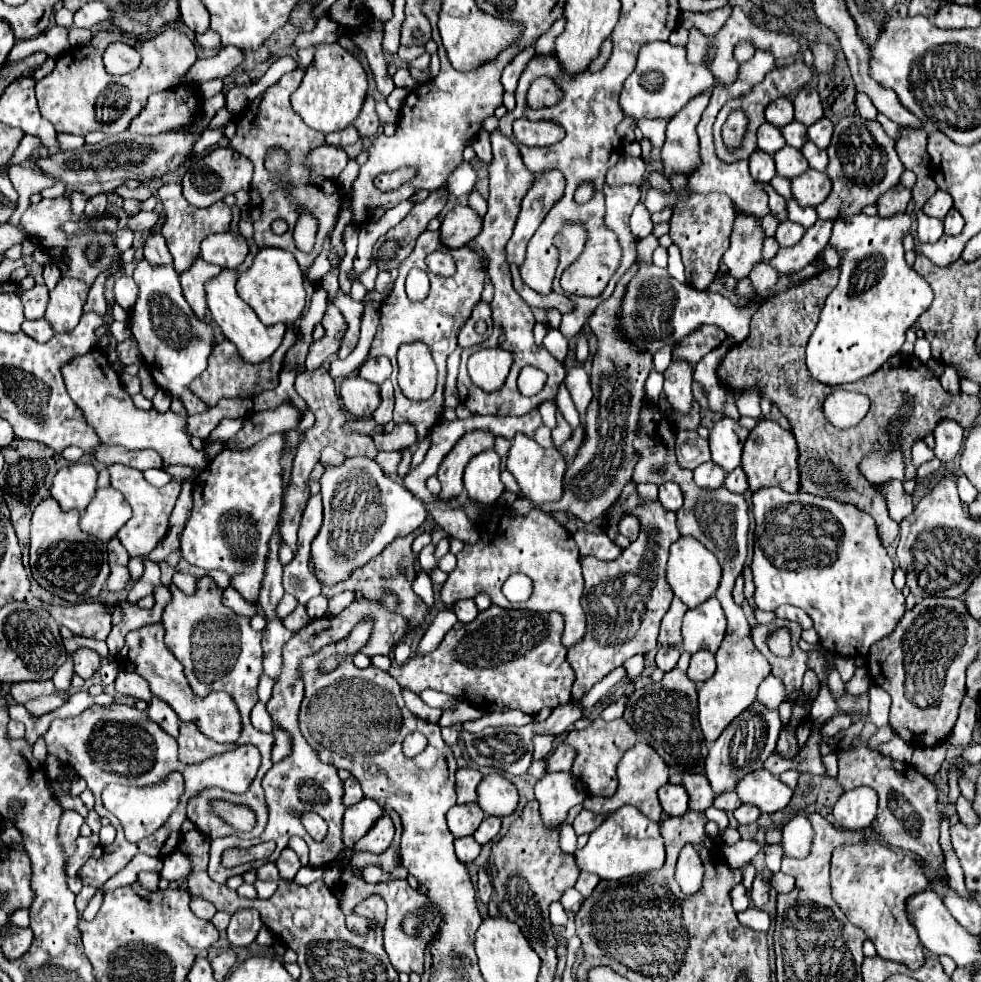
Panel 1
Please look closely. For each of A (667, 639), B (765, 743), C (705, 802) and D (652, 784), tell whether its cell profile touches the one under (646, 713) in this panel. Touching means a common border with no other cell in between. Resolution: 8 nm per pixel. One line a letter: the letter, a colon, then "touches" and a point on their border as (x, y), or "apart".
A: apart
B: touches (705, 759)
C: touches (693, 772)
D: touches (655, 751)

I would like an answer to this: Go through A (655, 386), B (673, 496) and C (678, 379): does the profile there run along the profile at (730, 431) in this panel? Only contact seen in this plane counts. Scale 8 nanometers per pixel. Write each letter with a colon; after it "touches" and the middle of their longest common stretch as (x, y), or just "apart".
A: apart
B: apart
C: apart

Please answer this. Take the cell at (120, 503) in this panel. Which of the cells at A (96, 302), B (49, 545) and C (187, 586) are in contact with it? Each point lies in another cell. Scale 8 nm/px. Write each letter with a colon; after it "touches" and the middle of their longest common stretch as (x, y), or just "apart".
A: apart
B: touches (89, 533)
C: apart

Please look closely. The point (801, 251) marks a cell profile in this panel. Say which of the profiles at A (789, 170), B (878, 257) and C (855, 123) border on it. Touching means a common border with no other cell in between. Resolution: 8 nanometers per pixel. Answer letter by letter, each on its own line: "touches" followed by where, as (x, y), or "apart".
A: apart
B: touches (831, 232)
C: touches (825, 219)

